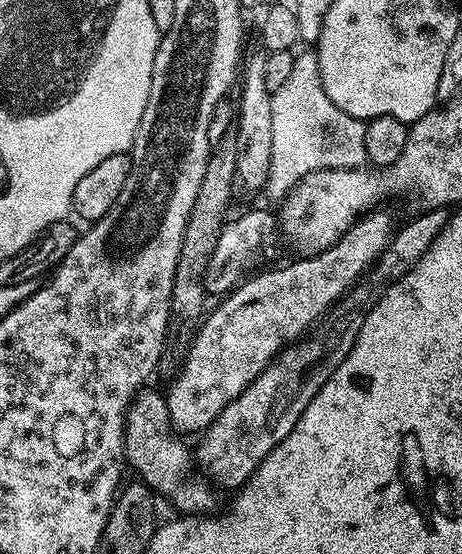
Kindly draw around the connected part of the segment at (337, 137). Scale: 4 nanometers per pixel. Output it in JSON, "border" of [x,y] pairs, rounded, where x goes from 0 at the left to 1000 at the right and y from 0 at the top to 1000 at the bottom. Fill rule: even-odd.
{"border":[[[647,92],[641,97],[634,128],[608,159],[587,168],[587,267],[584,309],[571,347],[578,347],[593,365],[613,363],[626,348],[662,316],[697,307],[773,305],[792,291],[790,282],[790,222],[781,215],[762,213],[753,204],[740,202],[706,173],[695,157],[695,137],[686,123],[682,92]]]}

